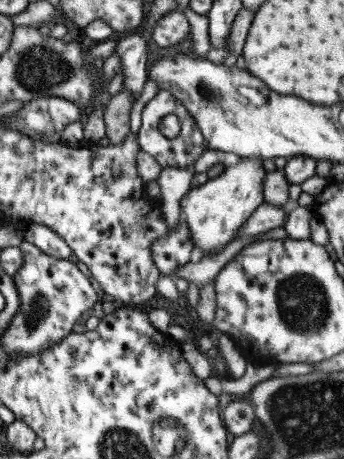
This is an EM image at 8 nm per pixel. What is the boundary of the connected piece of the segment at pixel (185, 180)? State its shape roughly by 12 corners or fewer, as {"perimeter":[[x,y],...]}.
{"perimeter":[[164,167],[156,182],[168,229],[182,219],[179,200],[195,172]]}

